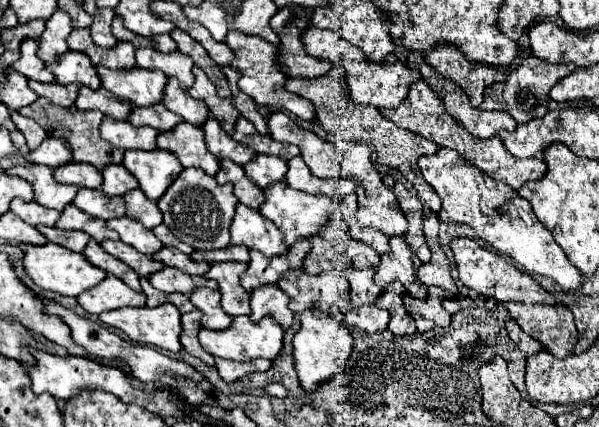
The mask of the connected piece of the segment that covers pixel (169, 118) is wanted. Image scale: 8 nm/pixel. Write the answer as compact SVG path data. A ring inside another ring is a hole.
M161 102L149 108L141 108L141 106L133 106L129 122L133 126L151 126L159 132L163 130L171 130L175 128L179 122L183 122L183 118L179 118L177 114L169 112Z

